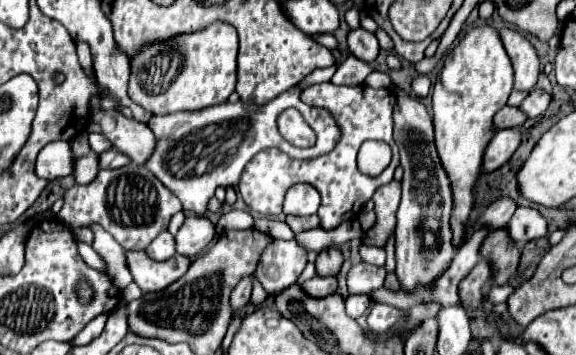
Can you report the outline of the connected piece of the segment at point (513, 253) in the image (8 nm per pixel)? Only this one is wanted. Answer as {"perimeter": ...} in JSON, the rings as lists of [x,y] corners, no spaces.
{"perimeter":[[[503,227],[503,229],[495,229],[487,235],[487,239],[481,245],[481,255],[493,263],[495,283],[503,285],[515,275],[515,271],[519,267],[521,247],[515,241],[511,241],[511,235]]]}

